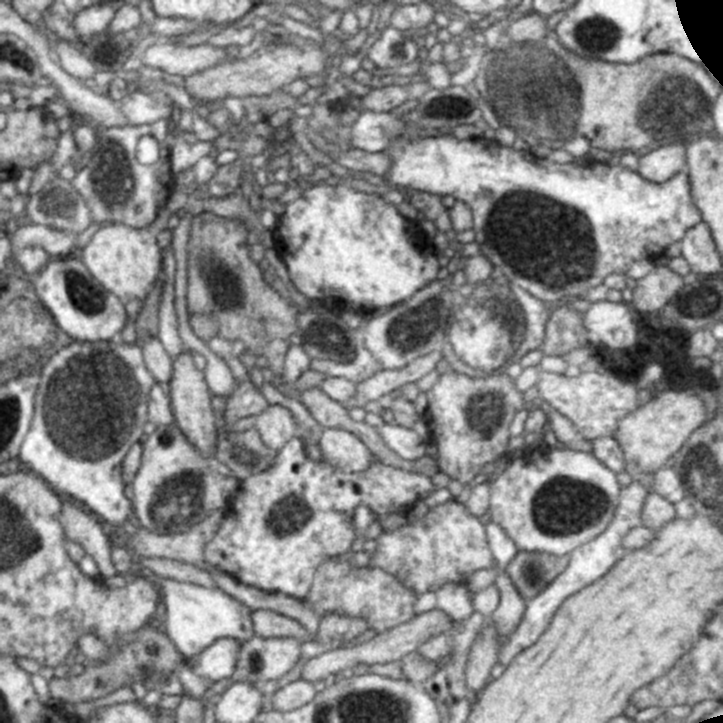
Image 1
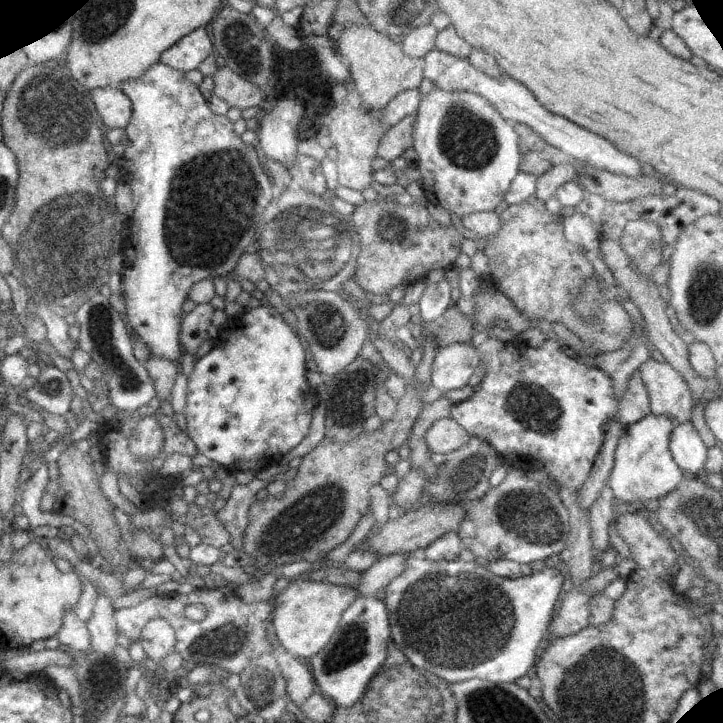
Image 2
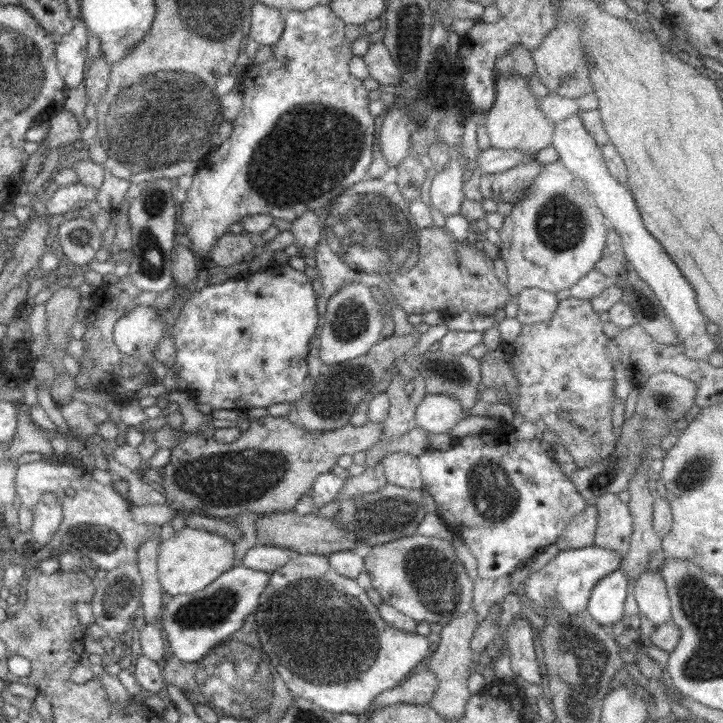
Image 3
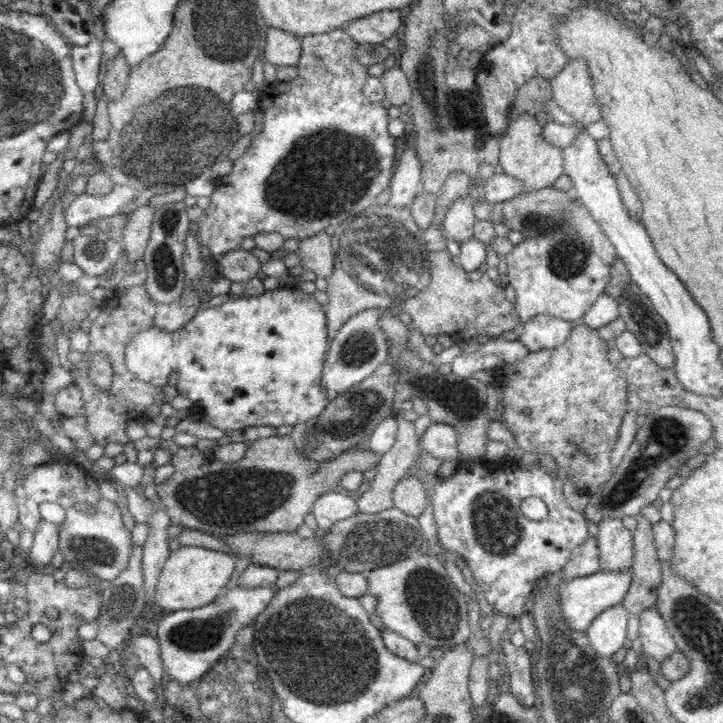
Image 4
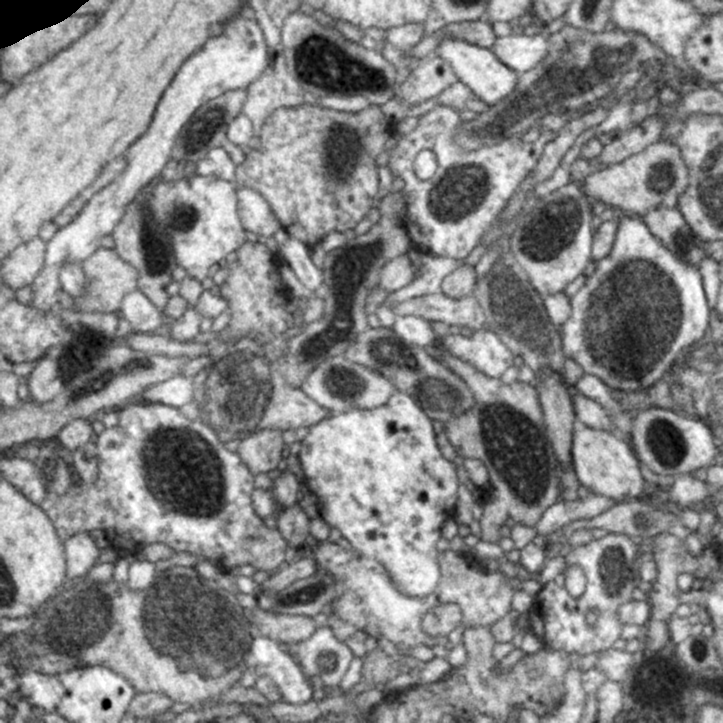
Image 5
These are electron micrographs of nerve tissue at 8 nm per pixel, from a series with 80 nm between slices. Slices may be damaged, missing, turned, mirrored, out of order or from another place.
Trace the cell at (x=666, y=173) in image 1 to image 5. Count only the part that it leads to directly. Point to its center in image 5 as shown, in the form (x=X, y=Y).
(x=83, y=554)

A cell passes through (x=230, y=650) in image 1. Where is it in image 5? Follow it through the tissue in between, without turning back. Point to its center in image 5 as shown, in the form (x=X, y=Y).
(x=522, y=53)

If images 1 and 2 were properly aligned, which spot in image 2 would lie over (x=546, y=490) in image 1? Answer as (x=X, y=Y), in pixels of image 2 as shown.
(x=453, y=156)

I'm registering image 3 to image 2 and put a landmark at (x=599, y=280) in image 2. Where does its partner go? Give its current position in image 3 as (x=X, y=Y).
(x=609, y=404)

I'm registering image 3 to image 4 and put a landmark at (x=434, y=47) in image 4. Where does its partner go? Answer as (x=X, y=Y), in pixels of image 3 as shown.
(x=417, y=24)

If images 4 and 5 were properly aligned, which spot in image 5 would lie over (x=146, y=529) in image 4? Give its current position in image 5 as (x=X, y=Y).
(x=574, y=522)

